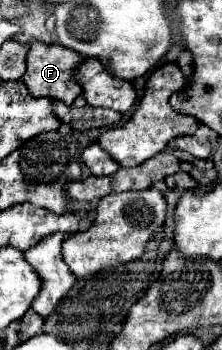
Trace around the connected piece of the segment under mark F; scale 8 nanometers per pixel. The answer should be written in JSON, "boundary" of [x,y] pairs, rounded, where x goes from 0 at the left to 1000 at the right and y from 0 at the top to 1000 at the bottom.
{"boundary":[[[140,120],[131,154],[122,154],[122,206],[104,217],[104,234],[122,251],[140,251],[140,269],[158,274],[212,274],[239,286],[284,286],[302,297],[329,297],[329,286],[365,269],[365,246],[338,234],[338,200],[365,189],[374,160],[338,154],[338,143],[302,143],[275,126],[185,126]]]}

